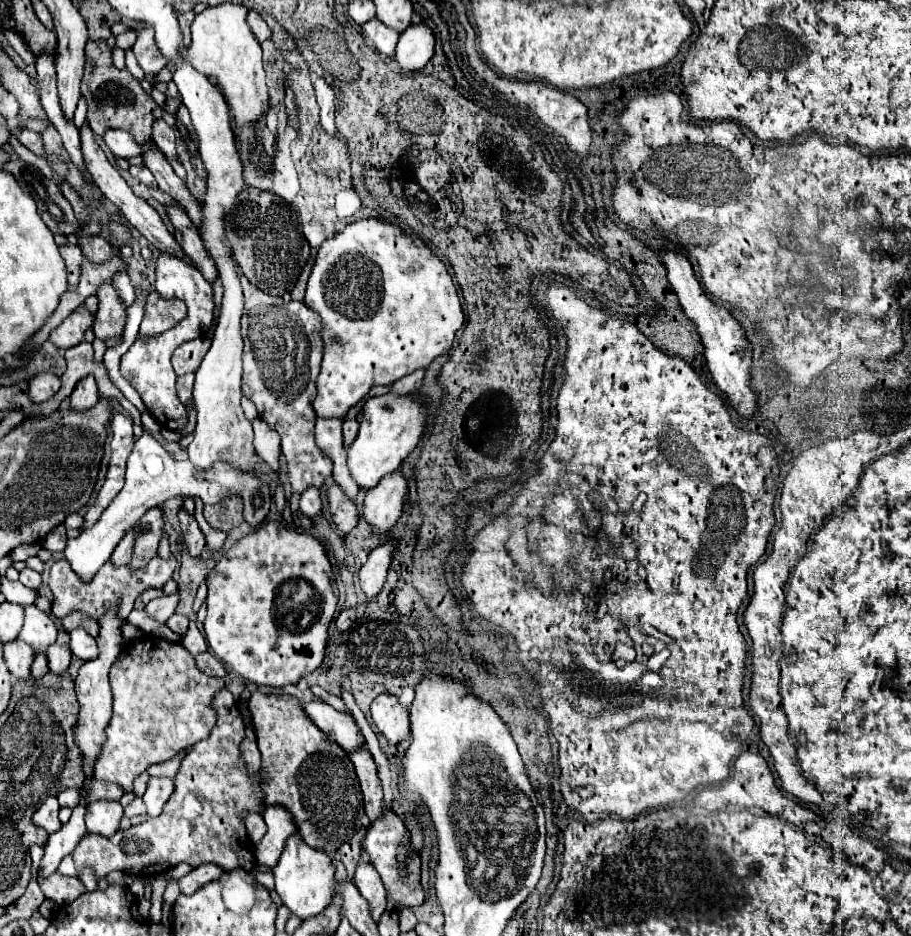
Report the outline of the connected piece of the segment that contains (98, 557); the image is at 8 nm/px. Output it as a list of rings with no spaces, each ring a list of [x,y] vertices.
[[[144,431],[142,437],[138,441],[134,441],[134,449],[128,457],[124,489],[108,505],[108,509],[102,513],[100,521],[94,527],[80,531],[80,535],[76,539],[66,541],[64,555],[70,561],[72,569],[80,575],[80,579],[90,581],[92,575],[98,571],[98,567],[102,567],[110,559],[114,547],[124,537],[126,529],[134,527],[140,521],[140,517],[146,513],[146,509],[160,507],[166,499],[176,497],[176,495],[180,495],[180,497],[198,495],[205,505],[214,505],[223,499],[223,494],[233,493],[240,493],[244,499],[244,521],[252,527],[260,527],[264,517],[268,515],[270,503],[272,503],[270,487],[266,483],[262,483],[262,479],[258,479],[252,473],[234,471],[234,467],[222,467],[222,463],[218,463],[218,467],[210,467],[210,471],[202,471],[202,475],[198,475],[198,471],[194,471],[194,467],[190,467],[188,461],[174,461],[166,453],[166,449],[150,433]]]

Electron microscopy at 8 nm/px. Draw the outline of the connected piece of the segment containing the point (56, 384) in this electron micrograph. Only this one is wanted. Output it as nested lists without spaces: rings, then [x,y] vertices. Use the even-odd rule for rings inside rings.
[[[40,373],[36,375],[28,385],[28,397],[32,403],[44,403],[50,397],[54,397],[60,389],[60,377],[52,373]]]

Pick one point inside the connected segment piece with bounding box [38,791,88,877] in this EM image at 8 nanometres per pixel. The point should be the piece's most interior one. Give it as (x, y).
(62, 843)

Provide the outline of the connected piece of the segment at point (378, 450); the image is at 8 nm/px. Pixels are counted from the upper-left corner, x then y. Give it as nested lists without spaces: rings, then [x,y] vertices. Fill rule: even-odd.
[[[386,393],[382,397],[368,399],[362,407],[362,423],[358,437],[348,447],[348,471],[350,477],[358,483],[358,487],[372,489],[384,475],[394,473],[408,457],[408,453],[418,445],[424,421],[426,413],[416,397],[396,397],[392,393]]]

